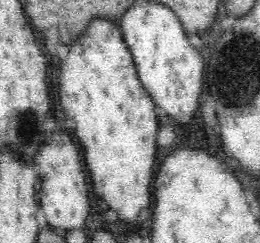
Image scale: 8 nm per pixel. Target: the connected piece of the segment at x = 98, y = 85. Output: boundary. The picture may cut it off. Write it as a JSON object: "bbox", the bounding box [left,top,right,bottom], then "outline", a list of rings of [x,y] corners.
{"bbox":[59,17,159,226],"outline":[[[109,17],[90,18],[80,35],[67,45],[67,56],[59,64],[59,98],[72,133],[85,155],[94,193],[99,194],[107,206],[121,216],[121,220],[136,226],[139,214],[147,212],[151,204],[149,184],[154,177],[159,122],[153,111],[156,104],[137,75],[133,55],[118,22]]]}

